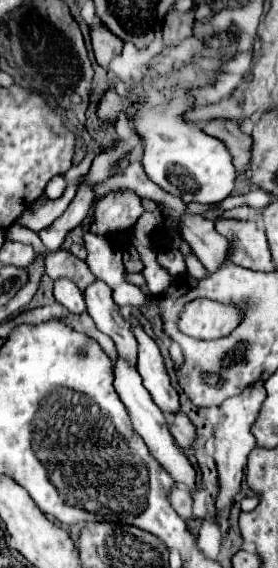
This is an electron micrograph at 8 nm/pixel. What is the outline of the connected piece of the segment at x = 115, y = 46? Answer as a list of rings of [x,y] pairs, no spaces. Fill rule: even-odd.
[[[103,23],[91,25],[89,35],[91,35],[91,45],[93,45],[93,53],[95,53],[97,63],[107,69],[109,61],[121,53],[123,41],[117,35],[113,35]]]

